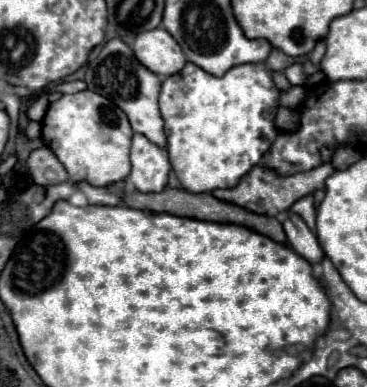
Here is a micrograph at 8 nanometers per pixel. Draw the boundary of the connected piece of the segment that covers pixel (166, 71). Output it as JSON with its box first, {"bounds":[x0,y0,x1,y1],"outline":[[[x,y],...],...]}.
{"bounds":[132,27,186,77],"outline":[[[156,27],[154,31],[144,31],[138,35],[132,49],[136,59],[160,77],[170,77],[186,65],[182,49],[164,27]]]}

